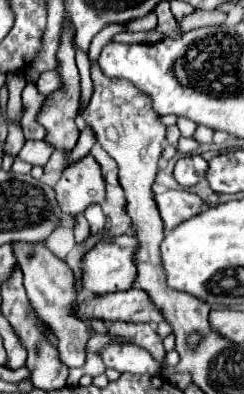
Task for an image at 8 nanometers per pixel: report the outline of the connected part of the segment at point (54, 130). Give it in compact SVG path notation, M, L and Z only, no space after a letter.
M63 20L63 38L61 38L61 48L57 52L61 66L57 70L63 78L65 88L49 94L49 100L39 114L39 124L43 124L43 128L47 130L45 142L53 144L55 150L73 150L75 144L77 144L77 138L79 138L79 130L77 130L77 124L75 124L75 118L77 118L79 108L81 108L81 104L79 104L79 72L77 72L77 66L75 66L75 50L71 46L71 34L73 34L73 28L69 26L67 20Z

